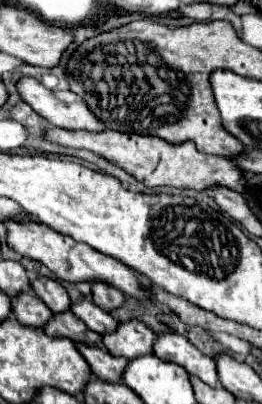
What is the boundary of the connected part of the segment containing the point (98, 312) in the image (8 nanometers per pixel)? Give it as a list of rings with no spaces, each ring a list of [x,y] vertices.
[[[82,299],[82,301],[74,301],[70,311],[82,319],[86,323],[88,329],[104,335],[104,333],[114,333],[114,329],[118,327],[118,323],[114,321],[114,317],[106,311],[102,311],[98,305],[92,303],[92,299]]]

